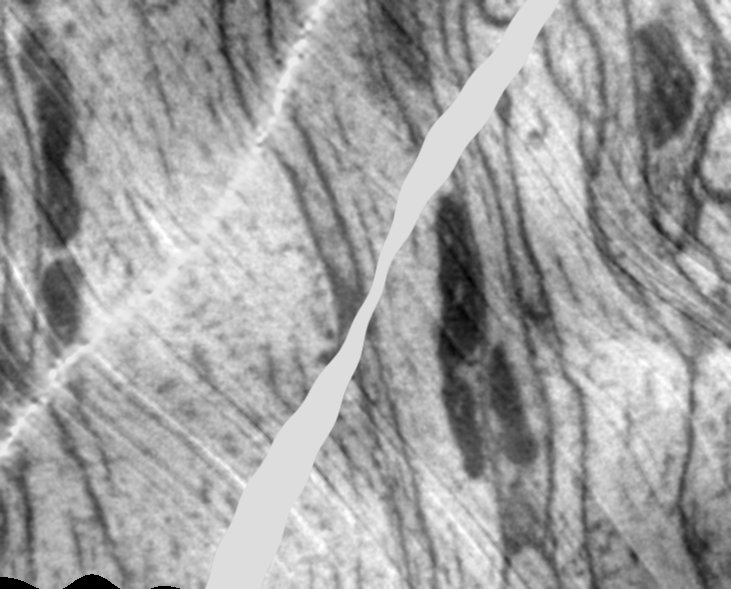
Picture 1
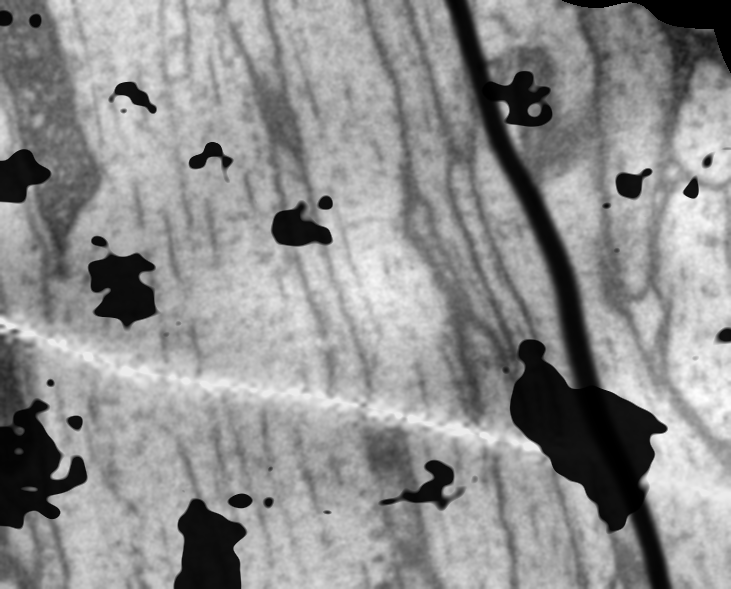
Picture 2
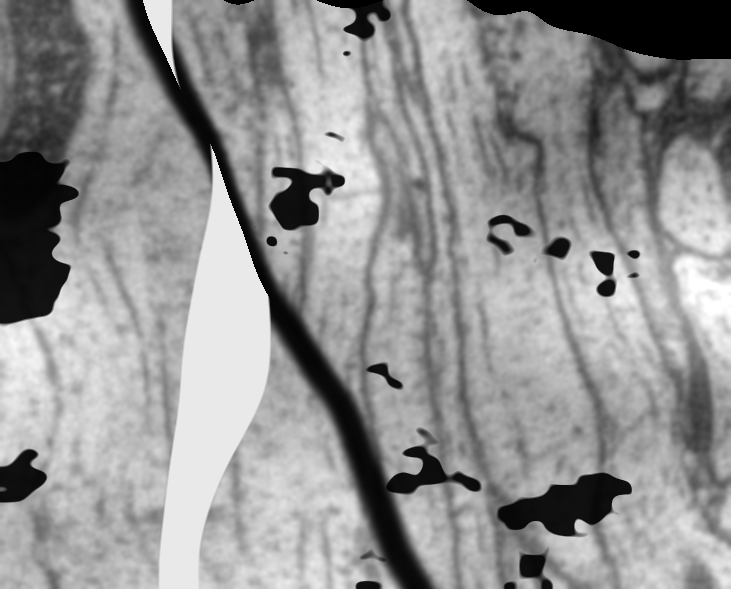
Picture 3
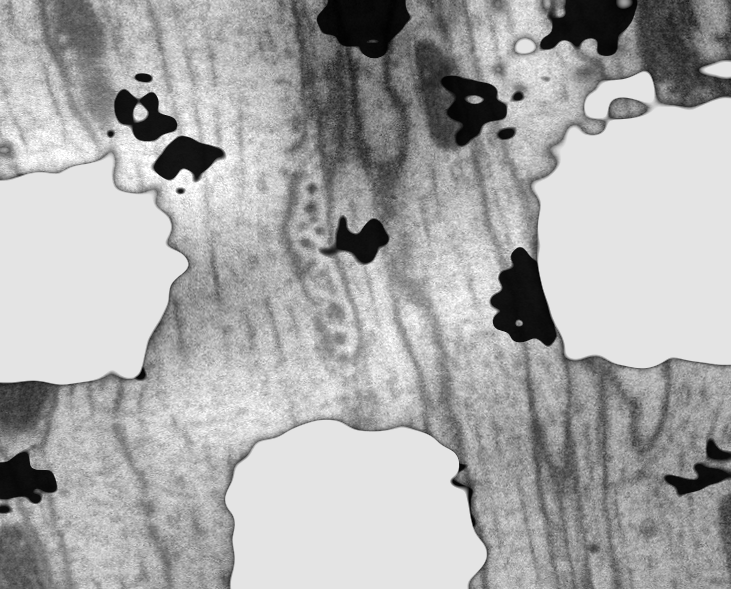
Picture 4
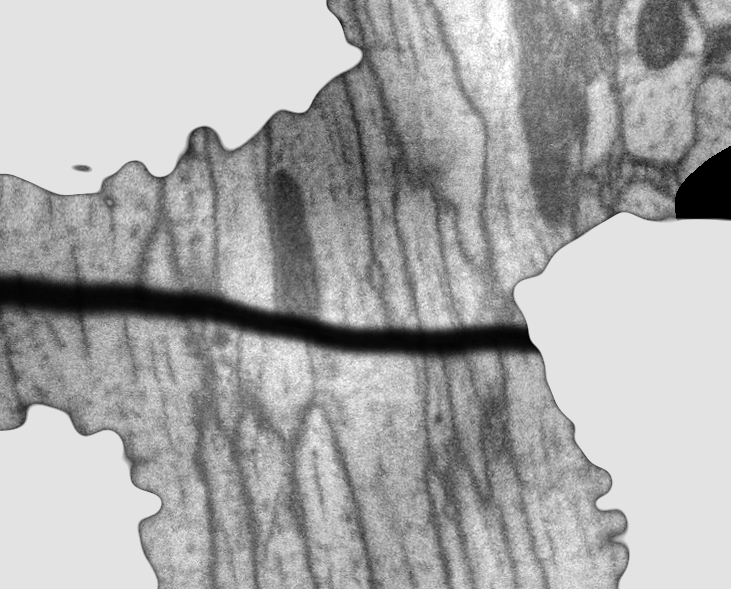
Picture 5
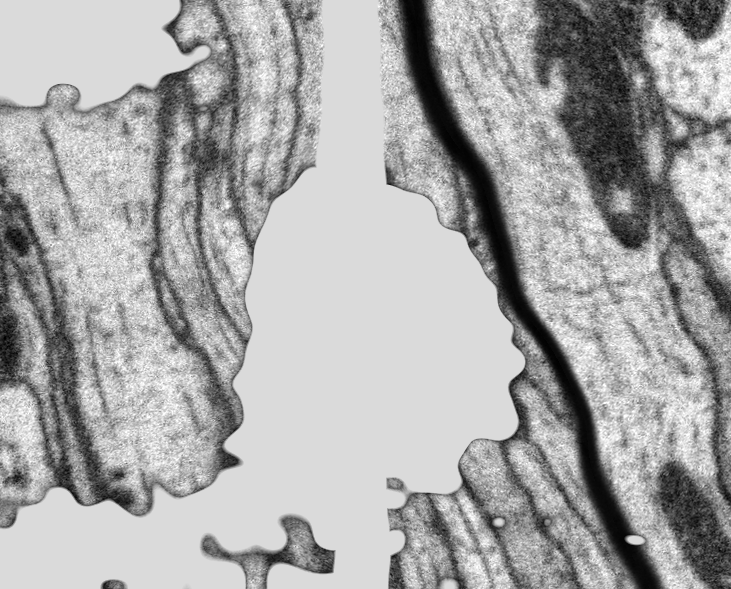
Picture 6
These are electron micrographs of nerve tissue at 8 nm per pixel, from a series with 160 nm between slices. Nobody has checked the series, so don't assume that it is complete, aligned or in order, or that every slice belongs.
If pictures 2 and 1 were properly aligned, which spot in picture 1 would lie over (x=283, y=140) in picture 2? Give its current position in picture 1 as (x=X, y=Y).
(x=257, y=89)

